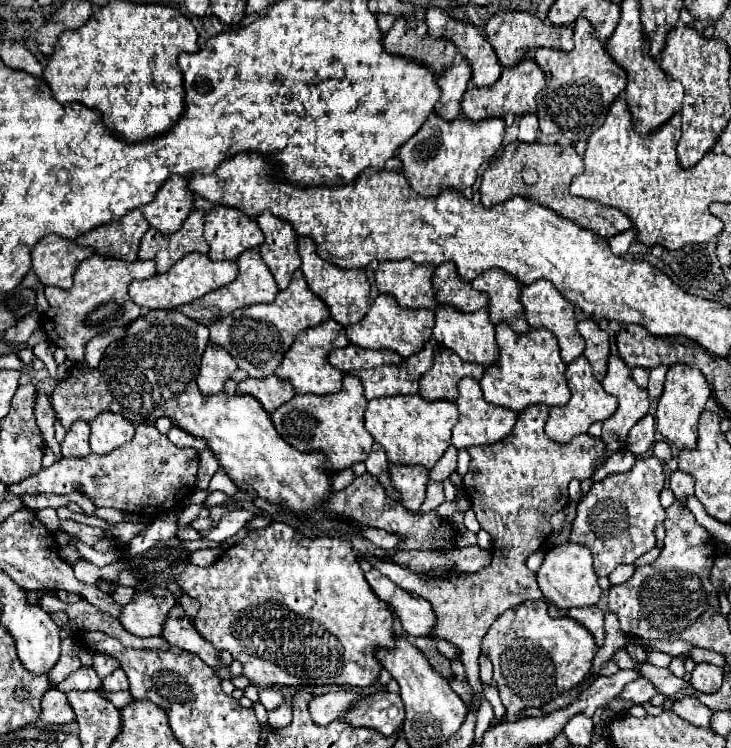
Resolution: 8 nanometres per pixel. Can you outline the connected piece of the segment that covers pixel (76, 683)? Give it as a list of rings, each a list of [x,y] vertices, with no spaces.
[[[80,667],[78,671],[74,671],[64,683],[56,685],[60,691],[68,693],[72,689],[78,689],[78,691],[90,691],[90,689],[98,689],[102,685],[102,679],[96,675],[96,671],[92,667]]]

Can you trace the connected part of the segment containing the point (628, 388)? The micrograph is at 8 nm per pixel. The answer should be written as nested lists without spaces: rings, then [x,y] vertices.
[[[610,355],[610,359],[608,359],[608,373],[602,379],[602,387],[604,387],[606,393],[618,397],[618,409],[616,409],[616,413],[602,423],[602,441],[606,445],[606,453],[612,455],[612,453],[616,453],[618,449],[622,449],[626,445],[628,431],[648,413],[650,399],[648,399],[648,391],[646,389],[640,389],[634,383],[630,369],[624,365],[624,361],[618,355]]]

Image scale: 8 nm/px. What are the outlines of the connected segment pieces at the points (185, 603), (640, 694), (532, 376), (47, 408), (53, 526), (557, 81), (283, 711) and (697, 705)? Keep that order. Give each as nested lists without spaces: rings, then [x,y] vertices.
[[[182,595],[182,597],[180,597],[180,607],[186,611],[188,617],[196,617],[196,613],[198,613],[198,609],[200,609],[200,603],[198,603],[196,599],[188,597],[188,595]]]
[[[638,677],[636,681],[630,681],[624,691],[618,695],[622,701],[630,701],[630,703],[646,703],[652,695],[656,695],[656,689],[652,687],[652,683],[644,677]]]
[[[506,323],[496,325],[496,341],[500,347],[498,361],[486,369],[480,387],[484,399],[492,405],[506,407],[512,411],[522,411],[530,405],[544,403],[548,407],[562,407],[570,399],[570,389],[566,385],[566,365],[560,359],[556,337],[550,331],[532,329],[526,335],[516,335]]]
[[[36,391],[36,407],[34,407],[34,417],[36,417],[36,425],[46,441],[46,447],[54,451],[56,455],[56,461],[62,459],[62,453],[60,453],[60,445],[58,441],[54,439],[54,421],[56,421],[56,415],[54,415],[54,409],[48,401],[48,395],[44,391]]]
[[[42,509],[42,511],[38,511],[36,513],[36,517],[48,527],[48,531],[50,533],[56,533],[60,527],[60,519],[58,519],[58,515],[56,515],[56,509]]]
[[[586,19],[574,23],[574,49],[570,53],[554,49],[536,49],[534,61],[544,71],[546,87],[538,95],[538,119],[544,135],[562,135],[568,141],[586,141],[608,113],[614,99],[626,89],[626,71],[612,61],[598,43],[594,27]]]
[[[282,703],[278,709],[274,709],[270,713],[268,719],[270,719],[272,727],[286,727],[286,725],[290,725],[290,721],[292,721],[292,707],[290,707],[290,703]]]
[[[684,697],[684,699],[676,701],[676,703],[672,705],[672,711],[674,711],[678,717],[690,721],[692,725],[710,727],[712,711],[710,711],[704,703],[700,703],[696,697]]]

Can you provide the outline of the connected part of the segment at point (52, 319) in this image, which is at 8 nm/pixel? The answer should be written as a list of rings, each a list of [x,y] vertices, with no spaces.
[[[92,255],[90,259],[80,263],[74,275],[74,285],[68,291],[46,287],[50,309],[42,315],[42,329],[46,329],[48,339],[56,343],[56,347],[64,349],[68,361],[80,363],[80,359],[84,359],[84,347],[92,337],[112,327],[126,327],[142,315],[142,309],[128,295],[128,285],[136,279],[146,279],[152,275],[156,275],[154,261],[138,259],[134,263],[128,263]]]

